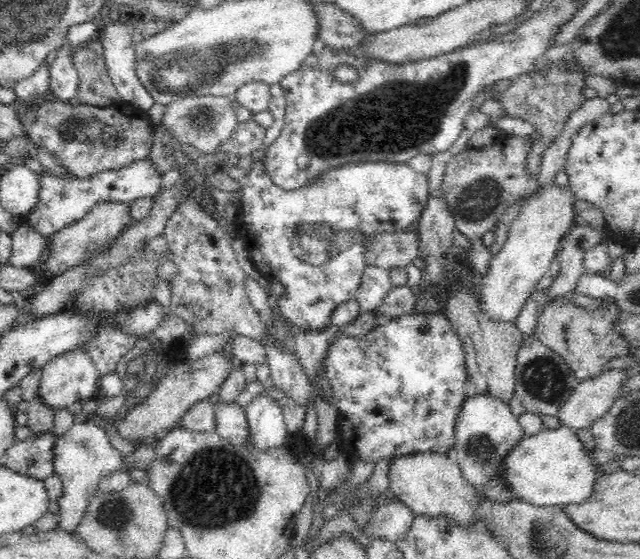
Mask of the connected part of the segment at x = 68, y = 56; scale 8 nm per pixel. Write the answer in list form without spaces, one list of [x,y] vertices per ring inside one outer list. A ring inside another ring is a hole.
[[[65,46],[50,66],[50,98],[48,101],[73,102],[77,96],[79,77],[74,58],[76,48]]]

